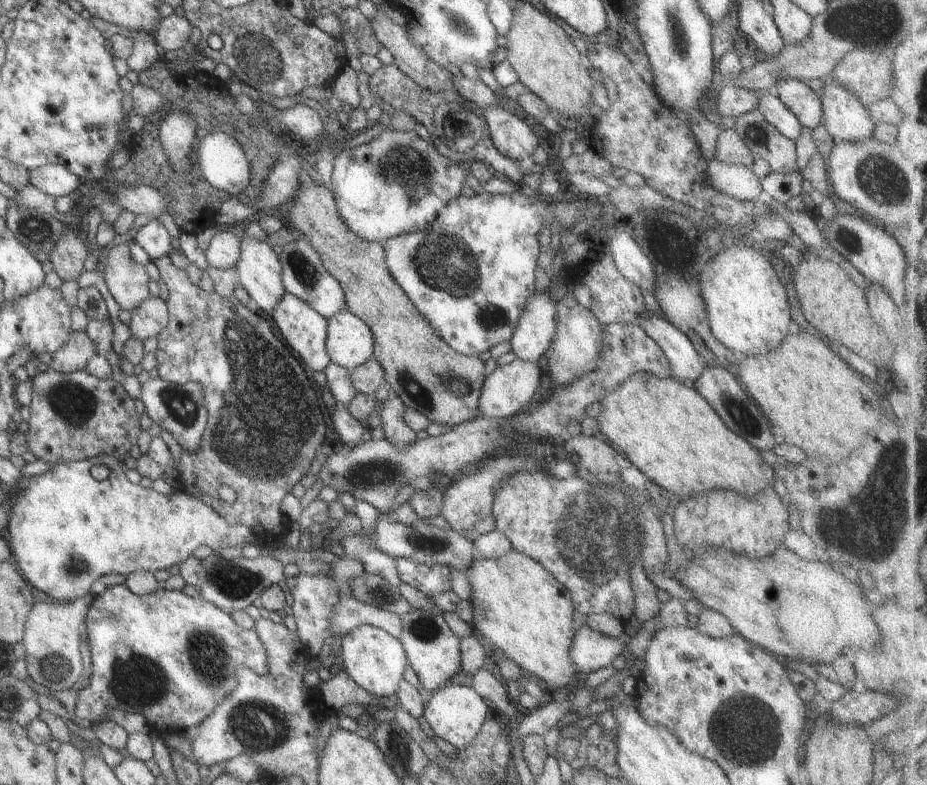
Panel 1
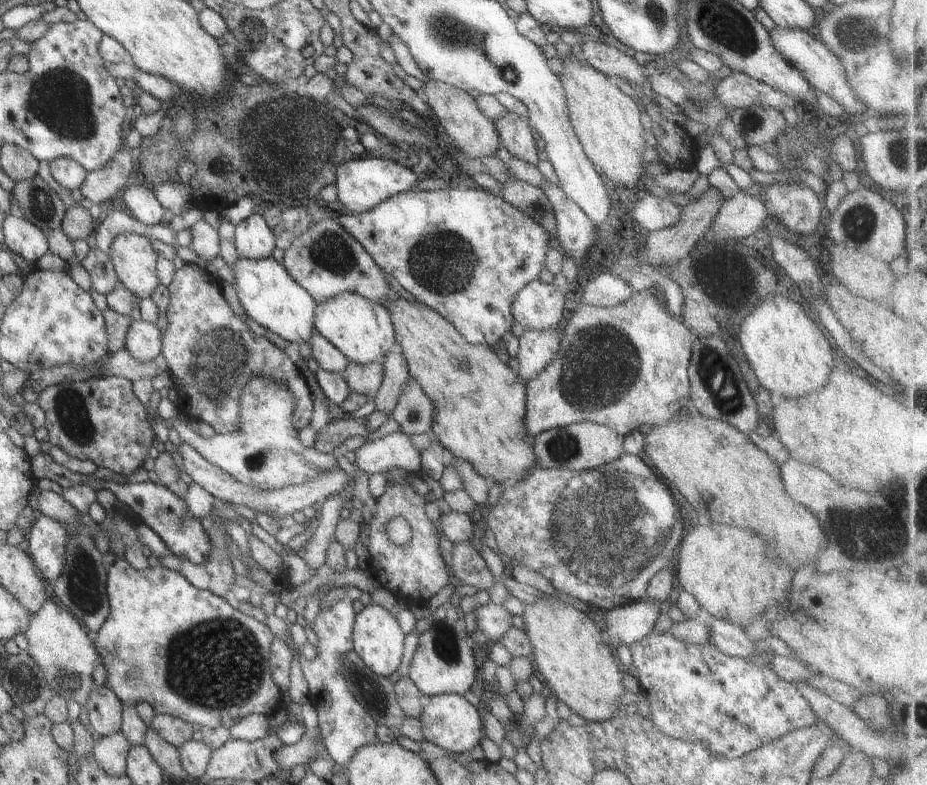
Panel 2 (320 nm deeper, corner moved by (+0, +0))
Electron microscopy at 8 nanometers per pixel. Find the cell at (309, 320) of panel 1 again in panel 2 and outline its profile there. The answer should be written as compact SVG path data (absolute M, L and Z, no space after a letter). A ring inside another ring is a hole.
M271 256L259 259L235 259L232 266L233 288L248 318L277 334L279 338L296 342L307 341L313 332L316 302L303 290Z

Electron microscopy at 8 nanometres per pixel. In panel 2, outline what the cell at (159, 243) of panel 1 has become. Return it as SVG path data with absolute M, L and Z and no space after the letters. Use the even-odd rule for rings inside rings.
M128 184L121 190L119 197L123 199L125 208L144 225L157 225L162 221L162 206L153 196L152 189L144 185Z

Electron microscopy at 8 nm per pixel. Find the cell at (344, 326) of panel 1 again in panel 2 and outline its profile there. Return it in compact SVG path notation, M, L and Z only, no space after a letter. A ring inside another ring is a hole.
M340 292L316 303L312 323L313 330L354 363L364 365L380 358L396 344L389 309L352 292Z

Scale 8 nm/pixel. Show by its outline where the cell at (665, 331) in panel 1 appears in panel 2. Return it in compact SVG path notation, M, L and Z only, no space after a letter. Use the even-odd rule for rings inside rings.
M607 271L589 280L582 290L581 304L596 307L619 304L633 293L631 286L627 282Z

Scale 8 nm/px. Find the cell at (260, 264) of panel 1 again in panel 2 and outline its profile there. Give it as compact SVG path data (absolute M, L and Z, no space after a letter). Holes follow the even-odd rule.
M253 212L234 226L234 245L239 257L259 259L270 256L274 247L273 231L267 226L261 212Z

